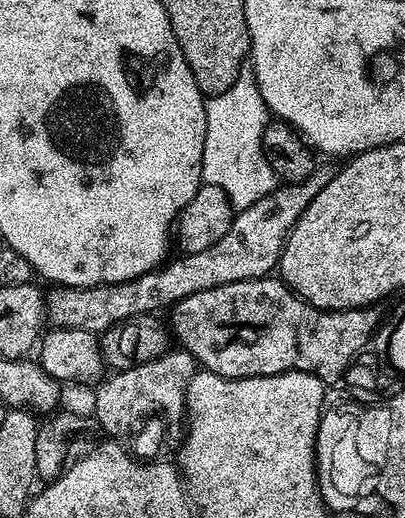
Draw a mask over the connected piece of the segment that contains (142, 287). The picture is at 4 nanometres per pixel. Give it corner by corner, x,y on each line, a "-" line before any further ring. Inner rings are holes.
319,166
310,172
310,176
300,183
286,183
275,186
273,195
265,195
256,205
241,208
235,214
232,225
216,245
208,245
208,249
200,253
191,255
179,254
178,259
171,258
163,262
161,267
144,273
140,277
132,277
128,281
119,283
101,283
95,287
64,287
61,285
51,286
45,292
46,314
45,322
51,328
57,329
67,327
68,329
84,329
95,333
105,333
109,327
114,327
118,323
123,323
129,319
135,319
138,315
154,315
165,309
170,309
182,298
190,297
194,293
201,293
217,286
229,285
233,282
244,282
249,279
264,278
271,274
274,267
277,268
282,261
282,251
286,248
286,239
290,236
290,231
296,225
296,221
308,209
308,205
328,185
328,181
334,176
335,168

